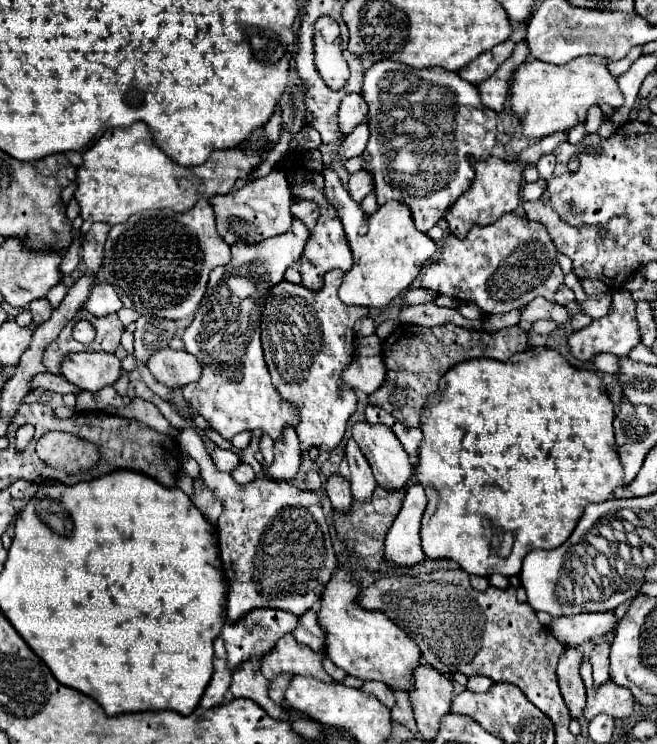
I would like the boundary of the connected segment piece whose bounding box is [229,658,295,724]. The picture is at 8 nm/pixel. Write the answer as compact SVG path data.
M255 658L237 668L237 672L233 674L233 682L231 682L229 690L233 692L235 698L249 698L249 700L253 700L255 704L259 704L275 720L285 720L289 724L291 724L291 720L295 720L291 708L277 706L267 696L269 680L261 674L259 660L255 660Z

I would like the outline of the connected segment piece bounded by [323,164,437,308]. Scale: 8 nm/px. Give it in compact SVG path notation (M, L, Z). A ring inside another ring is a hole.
M323 166L323 176L327 180L327 200L339 210L339 218L343 220L343 228L355 258L353 268L343 276L343 282L339 286L339 298L349 306L387 306L393 298L397 298L403 290L411 286L411 282L419 276L423 264L433 258L437 246L427 234L415 228L407 204L393 200L383 204L375 214L367 216L361 204L357 204L341 186L339 176L333 172L331 166ZM361 226L367 226L367 234L359 232Z

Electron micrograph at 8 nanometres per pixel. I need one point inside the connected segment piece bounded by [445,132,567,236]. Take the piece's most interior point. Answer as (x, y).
(495, 191)

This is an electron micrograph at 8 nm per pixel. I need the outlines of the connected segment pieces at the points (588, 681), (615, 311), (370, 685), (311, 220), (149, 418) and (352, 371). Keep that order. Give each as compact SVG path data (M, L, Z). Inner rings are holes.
M585 658L581 664L581 676L587 688L587 706L583 716L591 722L597 714L607 714L611 718L627 718L633 712L635 700L627 688L617 686L615 682L605 682L603 686L595 686L591 678L591 664Z
M621 288L613 292L613 302L611 302L611 312L603 318L593 320L589 326L577 330L571 334L569 338L569 350L577 360L591 360L595 354L599 352L611 352L615 356L627 356L631 352L631 348L635 348L639 344L639 328L637 328L637 320L635 320L635 300L631 298L631 292Z
M363 682L363 686L359 688L367 694L373 694L375 698L379 698L387 708L393 708L395 704L395 698L393 698L393 692L383 684L383 682Z
M299 200L299 202L293 202L291 214L293 214L295 218L299 218L309 230L313 230L313 226L315 226L315 222L317 222L317 216L319 216L319 208L317 208L315 202Z
M135 398L135 400L131 402L131 406L127 406L127 408L119 408L117 414L119 414L119 416L125 416L125 418L135 418L135 420L147 422L147 426L151 426L151 428L155 428L157 432L163 432L163 434L167 434L167 436L171 436L171 438L175 438L175 440L177 440L179 434L181 434L181 430L173 428L173 426L169 424L169 420L159 412L159 408L157 408L155 404L151 404L151 402L147 402L147 400L141 400L141 398Z
M383 356L353 358L353 362L343 370L341 386L373 394L383 384L385 372L387 368L383 368Z

